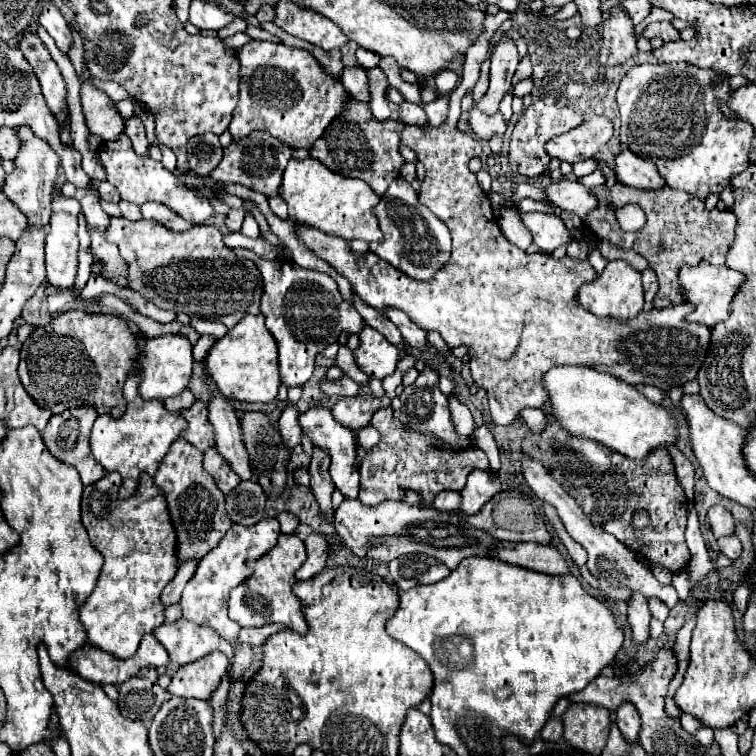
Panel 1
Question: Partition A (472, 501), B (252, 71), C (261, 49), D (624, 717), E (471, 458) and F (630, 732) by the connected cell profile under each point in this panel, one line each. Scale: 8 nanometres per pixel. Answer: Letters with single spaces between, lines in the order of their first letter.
A
B C
D F
E

